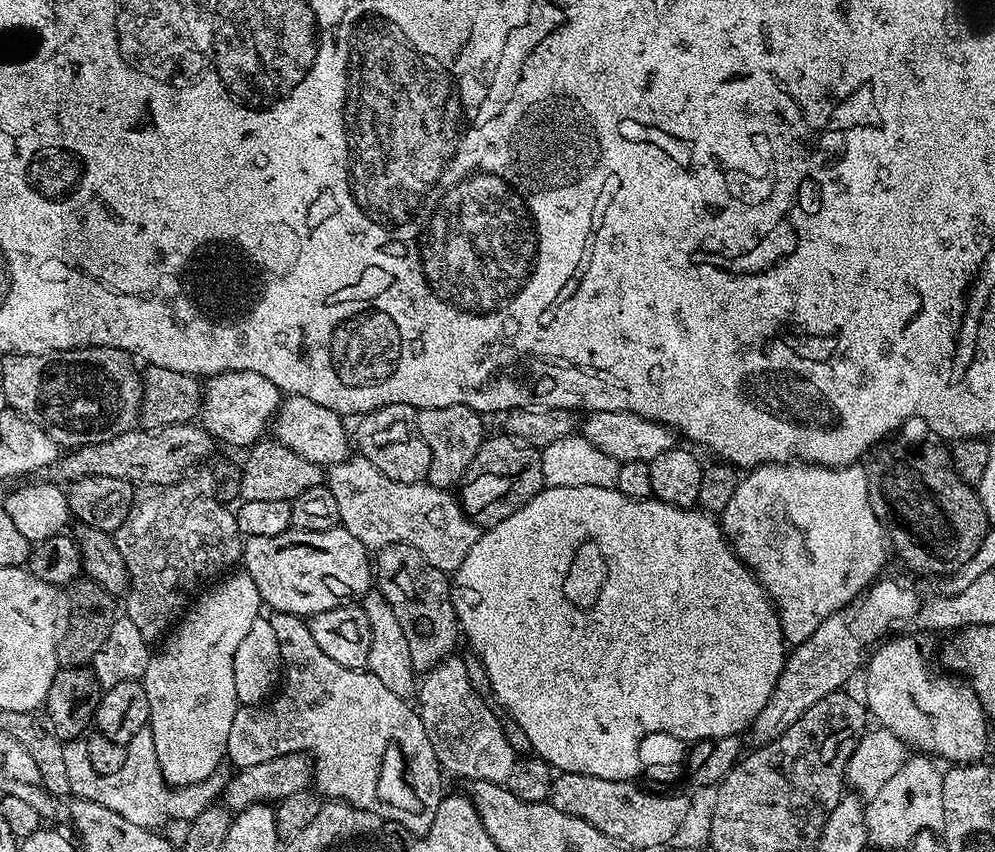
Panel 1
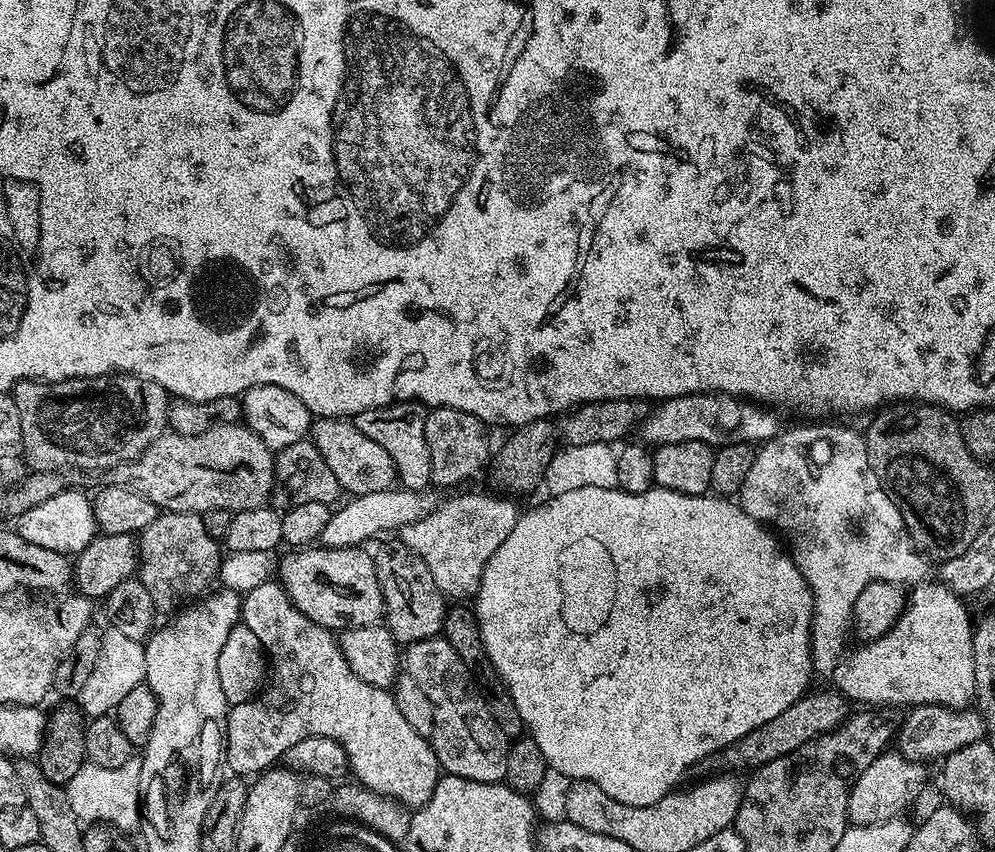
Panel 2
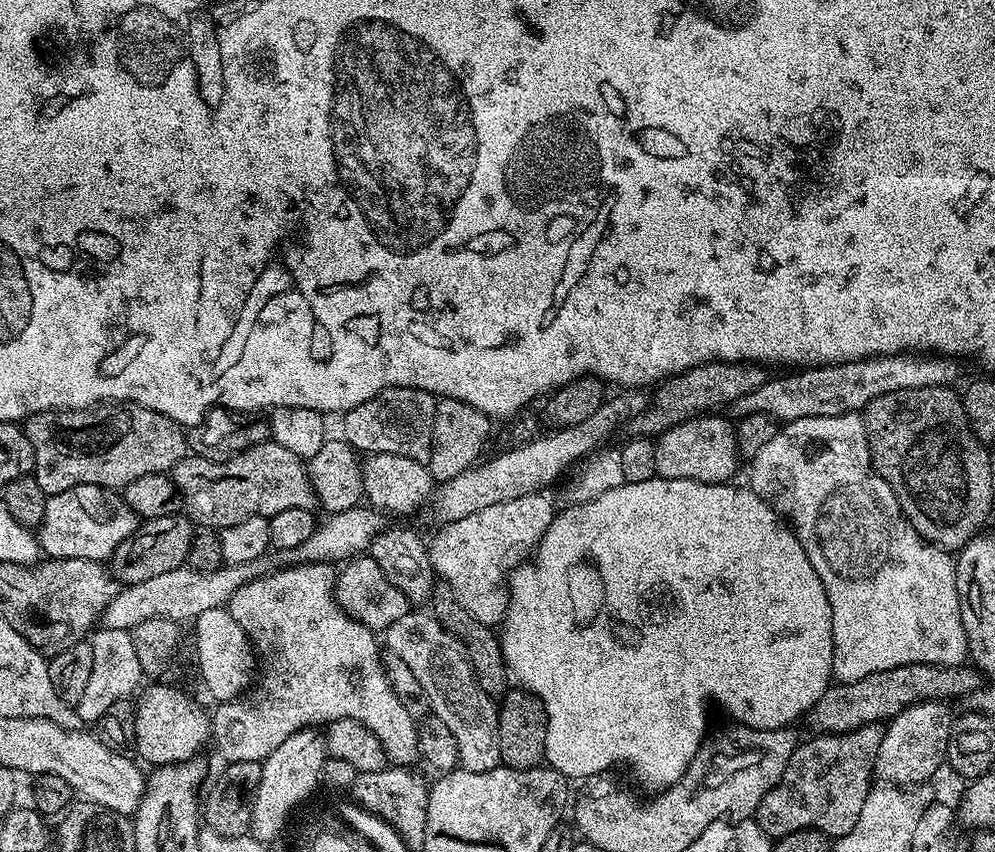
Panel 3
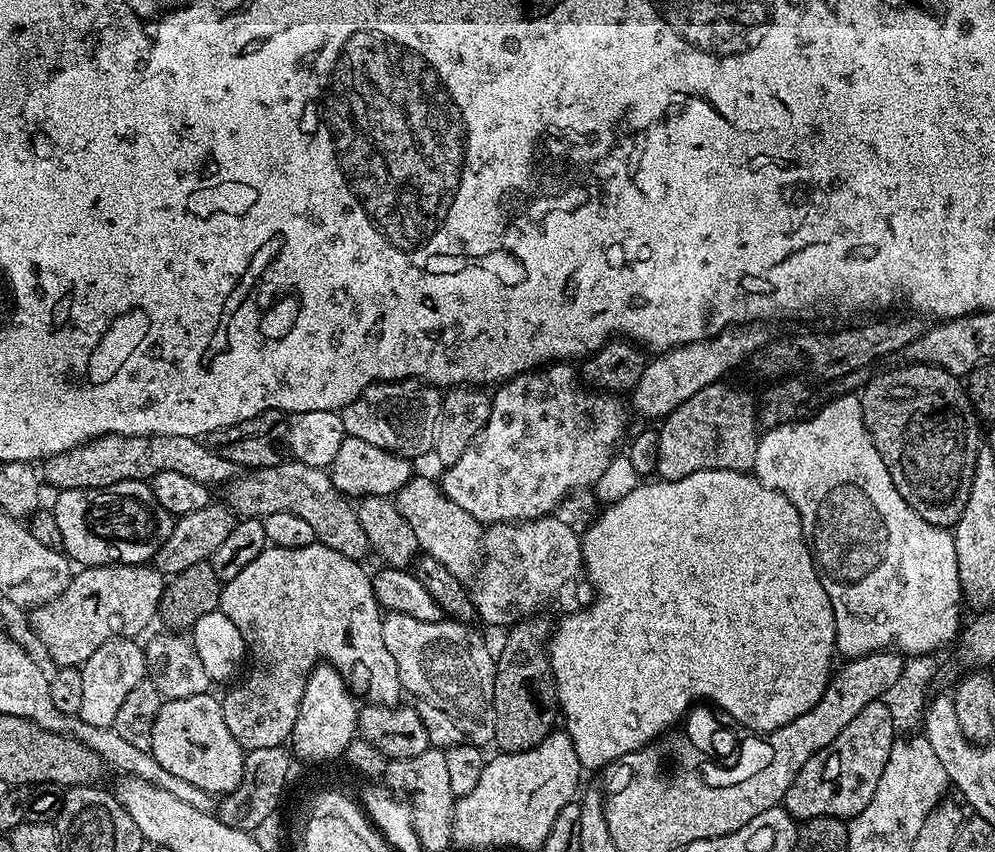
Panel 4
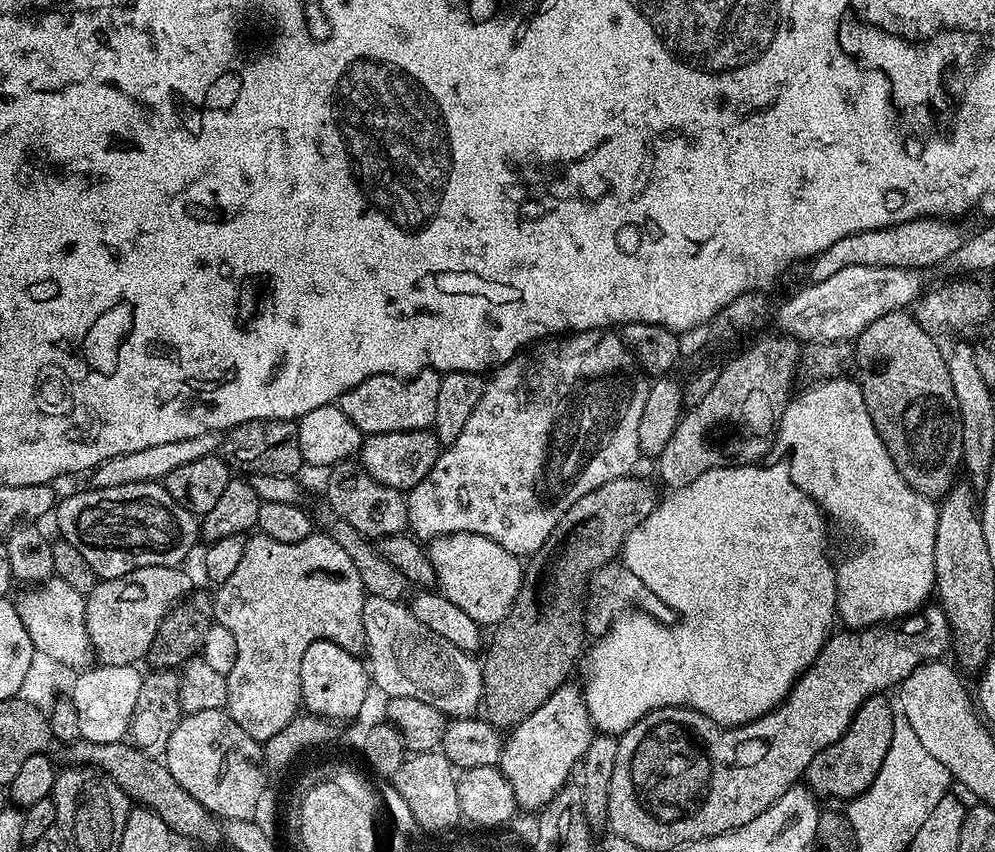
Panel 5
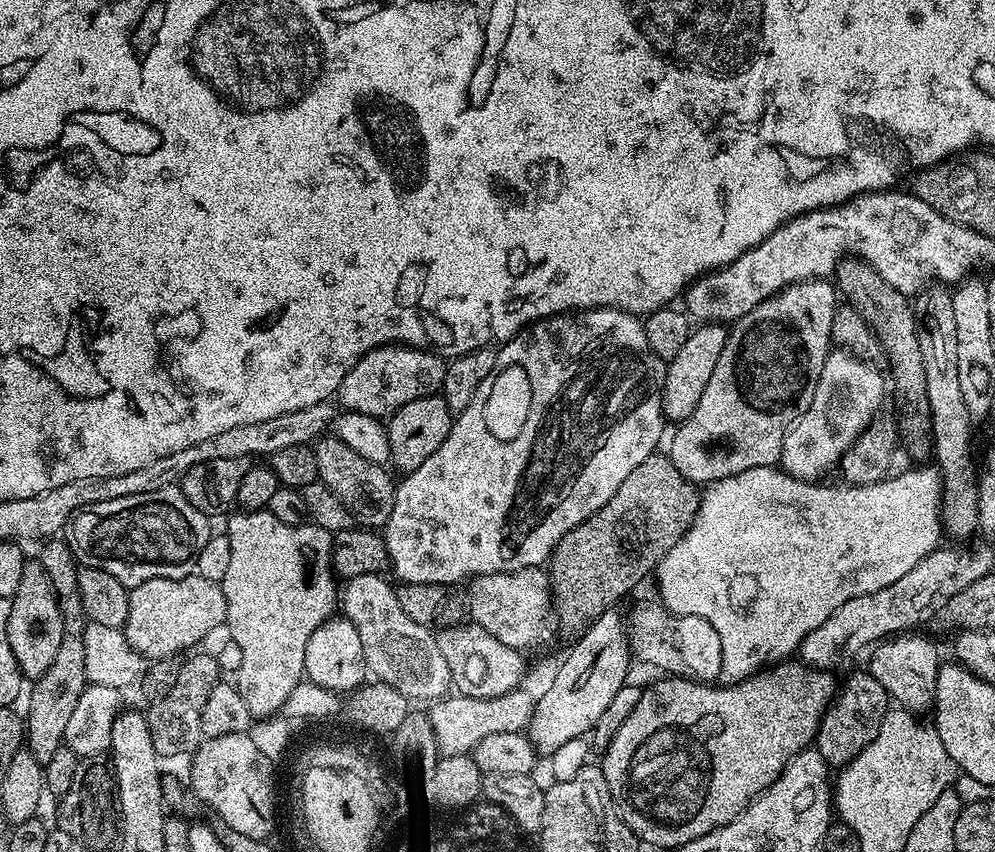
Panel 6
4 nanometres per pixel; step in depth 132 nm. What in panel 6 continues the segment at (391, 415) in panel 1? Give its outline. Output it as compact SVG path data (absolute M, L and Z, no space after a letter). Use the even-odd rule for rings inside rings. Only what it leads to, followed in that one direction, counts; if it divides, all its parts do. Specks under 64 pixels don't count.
M383 344L367 352L356 365L342 378L342 386L338 386L335 399L341 409L370 414L377 418L391 417L393 412L406 406L406 402L414 402L416 398L426 398L437 395L443 389L446 378L445 357L428 351L427 348L409 348L406 344Z

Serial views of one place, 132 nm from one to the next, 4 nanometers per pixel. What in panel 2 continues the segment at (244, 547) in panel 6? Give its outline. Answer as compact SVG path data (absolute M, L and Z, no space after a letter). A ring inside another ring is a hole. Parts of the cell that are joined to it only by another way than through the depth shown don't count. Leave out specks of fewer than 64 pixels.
M275 579L243 593L240 619L250 630L254 630L258 642L262 642L270 665L270 679L256 699L229 707L224 760L227 767L229 764L236 771L233 773L237 777L248 778L273 767L284 752L290 750L294 742L302 742L302 738L329 736L346 750L348 766L355 783L365 784L370 790L389 796L391 800L397 800L412 810L427 802L442 775L431 743L422 734L418 734L418 730L410 727L406 718L402 718L389 689L370 686L370 682L362 682L362 678L350 670L333 629L323 628L296 608L284 585Z

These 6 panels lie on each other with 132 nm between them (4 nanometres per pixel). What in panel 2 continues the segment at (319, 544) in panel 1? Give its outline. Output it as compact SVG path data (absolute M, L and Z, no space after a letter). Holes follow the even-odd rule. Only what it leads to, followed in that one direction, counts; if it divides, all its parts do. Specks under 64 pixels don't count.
M312 546L307 550L297 551L284 565L279 565L278 580L284 585L288 596L294 602L296 608L314 622L318 622L323 628L343 630L357 628L367 624L381 623L384 614L384 599L376 573L376 562L371 555L364 553L363 547L355 548L326 548Z

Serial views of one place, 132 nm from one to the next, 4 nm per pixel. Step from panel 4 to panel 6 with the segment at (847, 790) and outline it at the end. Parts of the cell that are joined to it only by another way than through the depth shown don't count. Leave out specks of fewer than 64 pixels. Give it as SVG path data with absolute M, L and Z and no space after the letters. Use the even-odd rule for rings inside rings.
M868 670L852 672L842 680L842 687L824 711L823 722L814 741L814 747L822 754L825 764L843 766L849 764L858 754L862 754L862 750L866 750L866 746L870 746L870 742L878 738L882 718L887 714L889 707L889 692Z

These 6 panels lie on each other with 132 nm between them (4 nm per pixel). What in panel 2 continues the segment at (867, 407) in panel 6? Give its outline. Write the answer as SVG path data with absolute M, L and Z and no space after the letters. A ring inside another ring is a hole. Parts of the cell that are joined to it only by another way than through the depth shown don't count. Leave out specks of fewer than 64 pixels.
M804 424L801 428L788 428L785 427L783 430L777 432L776 437L772 440L763 441L759 445L756 457L754 458L754 466L750 466L750 474L746 474L746 482L742 482L742 486L740 487L740 491L738 493L738 503L741 508L743 508L746 514L750 514L750 518L754 518L755 520L759 520L763 522L765 525L771 526L777 533L784 532L783 539L786 541L787 551L790 553L792 557L792 561L796 563L798 566L798 570L802 574L802 578L806 578L806 582L810 586L810 590L812 591L812 671L813 673L825 676L826 679L832 680L831 687L835 689L835 691L839 692L841 696L847 698L849 701L855 702L857 700L857 705L860 706L884 706L880 704L908 704L907 706L915 706L918 704L941 704L942 706L946 706L947 708L967 708L969 705L973 703L976 699L976 691L974 690L974 646L972 645L972 630L974 627L973 617L968 617L968 612L964 609L965 602L959 595L956 595L955 592L949 588L948 584L943 582L935 582L936 584L920 584L916 589L913 590L912 596L907 597L906 607L904 611L901 613L899 618L896 620L896 624L893 625L891 629L884 636L878 637L876 640L869 640L867 642L861 643L861 648L856 648L852 653L847 656L844 653L844 639L847 638L848 634L850 636L850 629L853 627L853 618L852 612L855 606L855 599L858 598L858 594L860 594L863 590L863 587L870 583L871 580L888 580L893 582L903 582L902 580L924 580L928 576L928 564L929 561L925 559L923 555L918 551L915 544L912 543L912 539L908 537L908 531L906 530L906 526L902 522L902 514L898 510L898 506L894 506L894 502L890 502L890 498L886 494L886 490L881 486L878 482L878 478L874 474L874 470L870 466L870 462L868 461L868 451L866 450L866 446L864 445L864 437L858 431L855 432L852 428L843 428L840 424Z

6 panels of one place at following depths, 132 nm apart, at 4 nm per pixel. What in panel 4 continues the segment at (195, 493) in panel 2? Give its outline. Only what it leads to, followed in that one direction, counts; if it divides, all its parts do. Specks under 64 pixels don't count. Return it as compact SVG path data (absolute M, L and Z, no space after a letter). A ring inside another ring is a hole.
M285 458L278 465L253 469L247 474L242 474L236 477L235 480L231 481L227 485L225 491L227 492L226 497L224 498L228 507L231 508L233 513L236 513L239 517L249 519L264 519L270 514L298 514L298 518L304 519L304 521L309 524L309 526L311 526L314 530L314 534L316 535L316 543L330 546L330 550L338 550L338 554L346 554L346 558L350 558L351 560L363 561L365 559L364 555L369 555L370 545L368 539L366 538L366 530L362 530L362 522L358 522L358 514L356 513L353 501L349 499L349 497L341 494L340 491L336 489L336 487L334 486L334 482L330 479L330 477L328 477L327 471L325 471L325 469L315 468L314 466L306 466L304 463L301 462L301 460L295 458Z

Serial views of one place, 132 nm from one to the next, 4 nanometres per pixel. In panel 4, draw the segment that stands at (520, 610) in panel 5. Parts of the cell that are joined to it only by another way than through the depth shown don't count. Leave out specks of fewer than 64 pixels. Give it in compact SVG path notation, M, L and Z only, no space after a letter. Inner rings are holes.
M533 614L507 629L508 637L504 640L500 652L495 657L496 673L494 674L494 741L500 752L525 752L545 739L553 731L558 720L556 702L556 683L552 677L552 663L548 661L548 641L550 624L543 620L543 615Z

